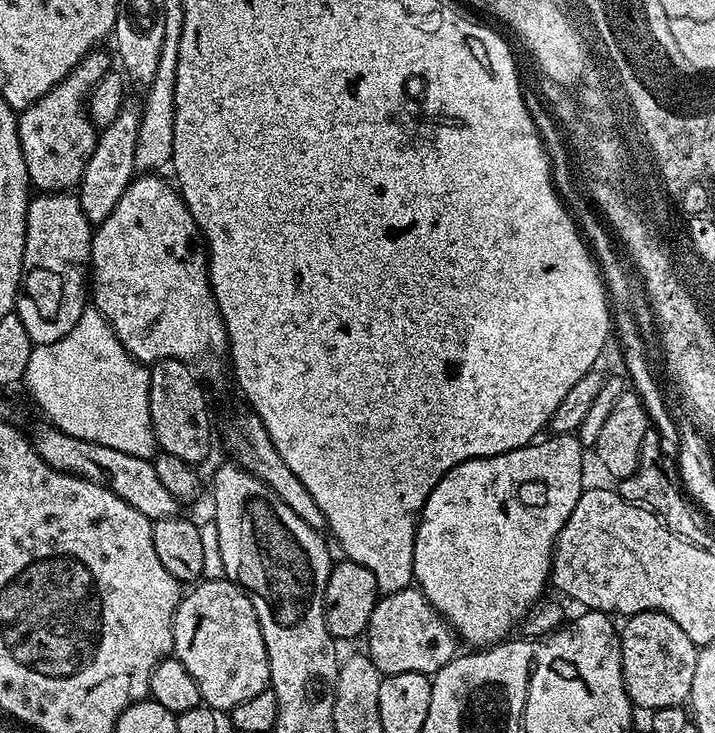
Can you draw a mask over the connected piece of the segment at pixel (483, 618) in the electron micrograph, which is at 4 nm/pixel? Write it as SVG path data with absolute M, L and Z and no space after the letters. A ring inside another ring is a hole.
M552 434L549 437L549 440L537 439L535 442L527 444L525 448L503 452L497 456L476 456L473 460L467 460L454 466L440 479L438 486L434 486L434 490L430 490L424 508L420 511L420 519L416 521L414 566L412 567L415 583L424 593L425 598L431 602L432 609L439 612L448 621L452 631L463 643L465 640L468 646L475 646L477 649L483 650L491 645L501 643L511 633L508 631L514 626L516 628L528 616L530 609L541 603L544 587L546 589L549 587L552 575L552 552L556 549L556 539L562 526L566 526L566 518L570 518L570 514L574 514L574 506L578 506L578 498L586 487L586 481L584 481L586 452L581 448L579 438L575 434Z

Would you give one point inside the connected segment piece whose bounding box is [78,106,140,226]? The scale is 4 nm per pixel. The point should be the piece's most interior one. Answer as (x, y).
(109, 171)

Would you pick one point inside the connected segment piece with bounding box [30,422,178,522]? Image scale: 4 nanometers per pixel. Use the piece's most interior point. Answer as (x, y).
(135, 480)

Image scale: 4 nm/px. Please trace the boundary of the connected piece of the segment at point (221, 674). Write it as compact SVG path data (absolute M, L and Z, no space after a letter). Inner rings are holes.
M227 578L208 579L201 579L176 607L172 650L198 684L201 701L217 713L228 714L238 702L247 702L269 687L270 666L251 596Z

